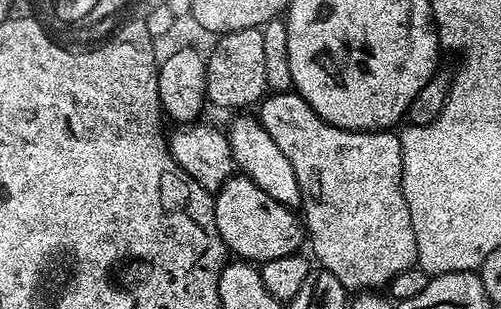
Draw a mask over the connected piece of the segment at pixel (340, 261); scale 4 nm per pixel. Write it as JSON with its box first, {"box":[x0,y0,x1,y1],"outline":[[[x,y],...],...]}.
{"box":[258,89,418,289],"outline":[[[292,89],[269,94],[259,104],[258,118],[260,126],[274,137],[274,145],[278,145],[278,149],[290,157],[290,165],[294,165],[306,239],[310,247],[312,243],[311,254],[314,259],[316,254],[320,262],[317,264],[323,270],[334,273],[346,289],[384,289],[394,277],[398,277],[398,273],[417,266],[418,245],[414,241],[414,225],[400,188],[404,166],[399,134],[391,130],[347,131],[330,125]]]}

